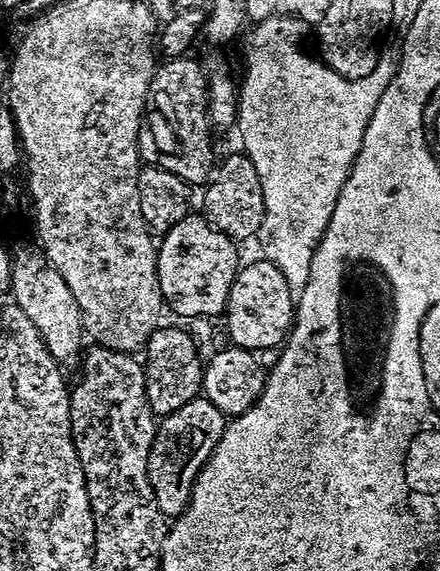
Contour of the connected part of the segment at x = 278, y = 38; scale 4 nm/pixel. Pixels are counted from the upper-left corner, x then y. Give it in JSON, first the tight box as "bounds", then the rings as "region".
{"bounds":[237,22,395,292],"region":[[[256,22],[250,27],[247,38],[247,75],[237,90],[237,130],[243,133],[242,149],[253,160],[257,176],[261,176],[261,192],[265,192],[265,216],[257,235],[263,249],[262,257],[281,268],[281,276],[293,292],[301,291],[309,280],[313,252],[329,224],[341,188],[351,171],[351,165],[361,152],[361,140],[381,92],[395,75],[394,57],[380,57],[369,76],[346,78],[331,69],[318,57],[310,58],[299,41],[309,30],[306,22]]]}

